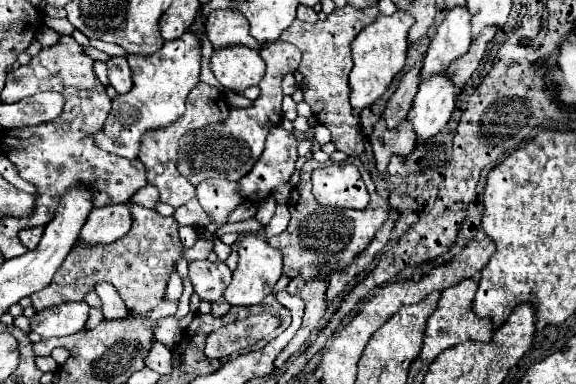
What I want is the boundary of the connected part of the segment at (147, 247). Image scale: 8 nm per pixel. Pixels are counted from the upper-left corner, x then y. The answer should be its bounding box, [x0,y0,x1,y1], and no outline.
[31,201,219,313]

